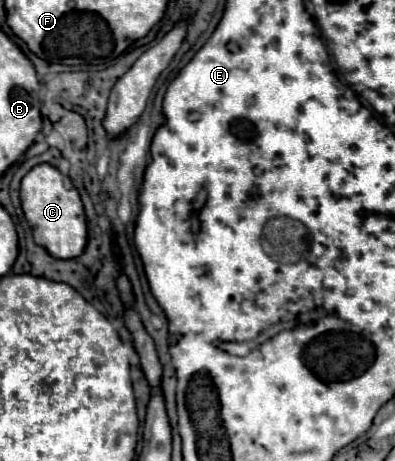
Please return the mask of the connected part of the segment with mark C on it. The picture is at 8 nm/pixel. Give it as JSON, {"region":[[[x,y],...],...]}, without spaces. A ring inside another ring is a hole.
{"region":[[[42,163],[32,167],[20,185],[20,201],[26,221],[32,227],[34,241],[56,259],[72,259],[84,251],[86,245],[86,215],[78,191],[70,177],[62,175],[56,167]]]}

